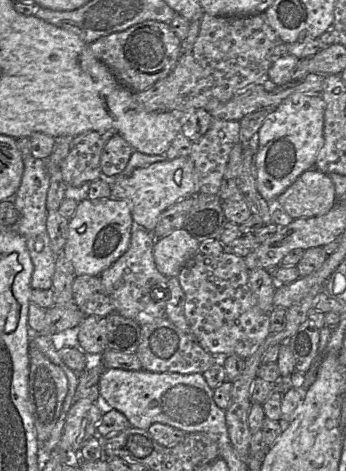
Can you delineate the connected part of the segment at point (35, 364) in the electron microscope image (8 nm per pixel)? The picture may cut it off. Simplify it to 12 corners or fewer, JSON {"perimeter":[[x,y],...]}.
{"perimeter":[[29,343],[29,403],[39,448],[61,414],[68,379]]}

